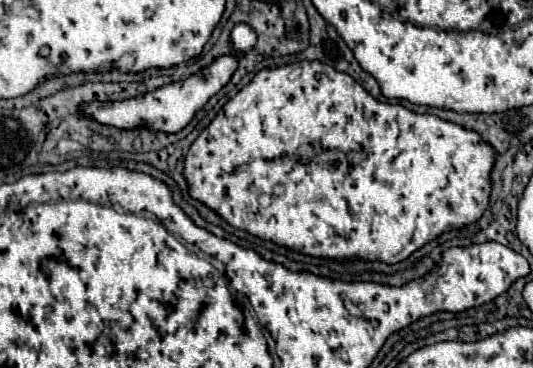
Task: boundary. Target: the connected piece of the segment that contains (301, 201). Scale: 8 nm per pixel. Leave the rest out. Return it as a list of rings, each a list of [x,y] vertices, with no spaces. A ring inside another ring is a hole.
[[[303,60],[295,64],[285,64],[277,68],[263,68],[255,74],[255,78],[241,88],[213,118],[213,122],[197,136],[185,156],[185,170],[183,176],[187,178],[189,196],[203,202],[207,208],[217,212],[227,224],[233,228],[245,230],[257,238],[271,240],[281,244],[293,252],[301,252],[313,258],[327,258],[335,262],[349,262],[349,260],[369,260],[369,262],[385,262],[385,264],[399,264],[407,260],[415,250],[423,248],[443,232],[461,230],[473,222],[477,222],[483,212],[487,210],[487,202],[491,196],[491,170],[495,166],[497,150],[487,144],[479,132],[467,130],[461,124],[441,120],[433,114],[415,114],[407,110],[403,104],[385,104],[375,100],[367,94],[367,90],[357,84],[349,74],[335,70],[319,60]],[[235,168],[247,168],[247,174],[241,176],[241,186],[235,184]]]

